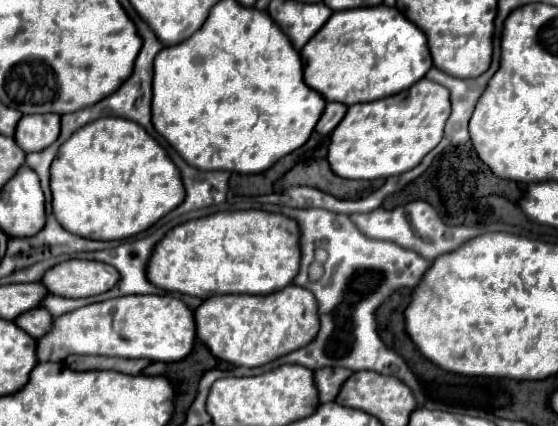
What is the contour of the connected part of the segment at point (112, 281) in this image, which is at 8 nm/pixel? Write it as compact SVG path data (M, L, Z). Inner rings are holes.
M66 260L50 268L42 278L56 296L64 298L104 294L116 286L116 280L120 280L116 268L96 260Z

